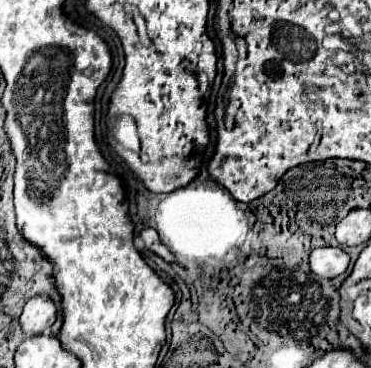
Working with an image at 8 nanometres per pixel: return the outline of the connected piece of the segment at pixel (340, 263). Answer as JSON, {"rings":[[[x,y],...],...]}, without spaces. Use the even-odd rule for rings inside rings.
{"rings":[[[315,248],[309,254],[309,268],[321,278],[335,278],[347,270],[349,254],[343,248]]]}

